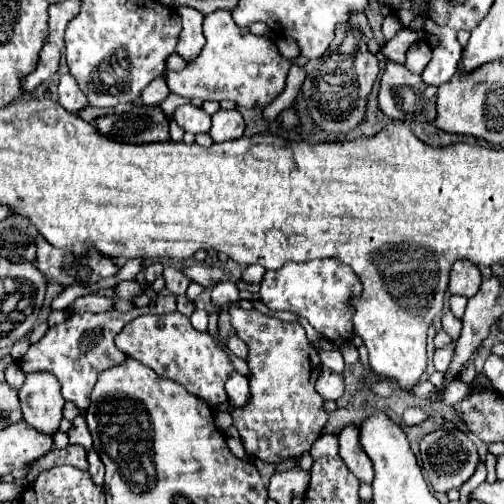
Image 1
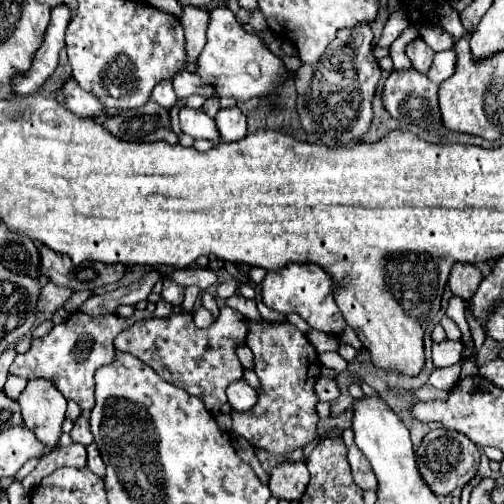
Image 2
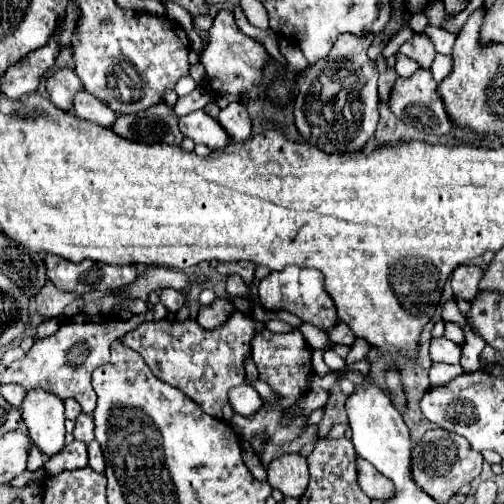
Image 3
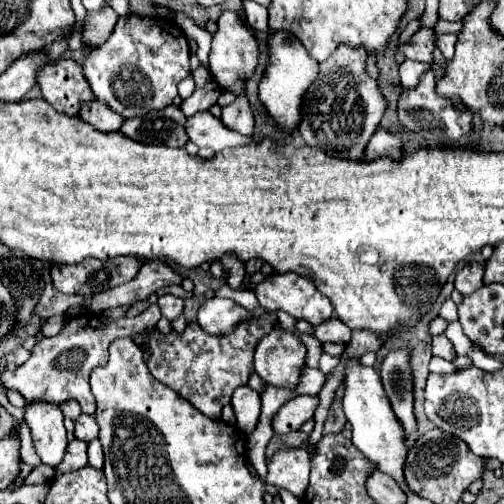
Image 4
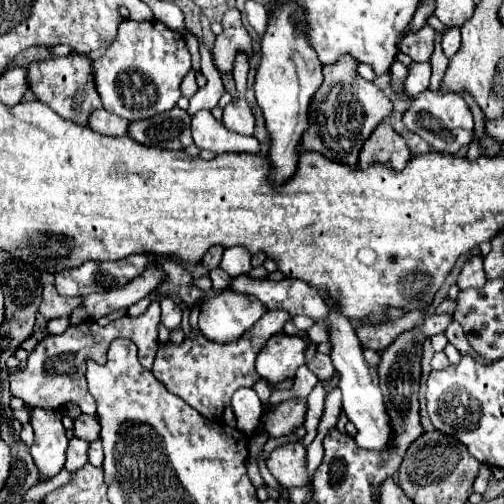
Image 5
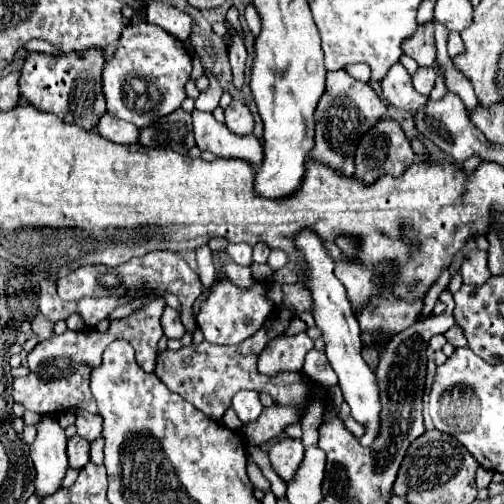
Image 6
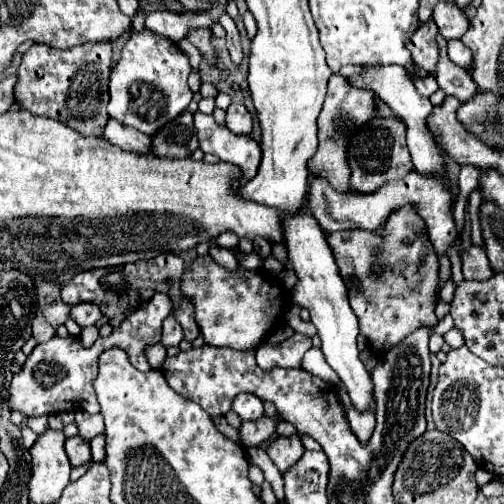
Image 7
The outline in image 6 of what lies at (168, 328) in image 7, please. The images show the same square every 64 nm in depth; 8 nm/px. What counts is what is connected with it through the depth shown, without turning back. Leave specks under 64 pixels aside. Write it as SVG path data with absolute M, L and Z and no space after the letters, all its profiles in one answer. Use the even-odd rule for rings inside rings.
M166 306L164 308L164 316L162 316L162 328L164 328L164 334L168 338L182 338L182 334L186 332L182 322L180 322L180 312Z

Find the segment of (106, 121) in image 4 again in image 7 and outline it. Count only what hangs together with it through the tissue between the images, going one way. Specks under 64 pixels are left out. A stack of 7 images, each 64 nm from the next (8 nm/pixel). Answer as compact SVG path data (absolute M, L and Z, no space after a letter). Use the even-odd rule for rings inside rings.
M108 120L104 126L104 138L122 150L148 154L150 152L150 140L142 132L136 132L136 128L128 128L116 120Z

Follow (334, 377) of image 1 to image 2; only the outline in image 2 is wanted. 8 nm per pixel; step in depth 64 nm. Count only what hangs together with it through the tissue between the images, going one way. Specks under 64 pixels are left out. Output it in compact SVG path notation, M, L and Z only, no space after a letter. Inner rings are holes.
M320 376L316 382L316 394L320 400L336 400L340 396L340 386L330 376Z

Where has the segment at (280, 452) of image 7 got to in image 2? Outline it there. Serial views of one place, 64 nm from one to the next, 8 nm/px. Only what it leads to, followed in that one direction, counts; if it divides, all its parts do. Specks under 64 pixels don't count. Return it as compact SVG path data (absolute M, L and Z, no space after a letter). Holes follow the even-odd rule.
M280 462L272 470L268 486L270 486L270 492L274 498L292 502L304 494L308 480L310 480L310 472L304 462L294 462L294 464Z

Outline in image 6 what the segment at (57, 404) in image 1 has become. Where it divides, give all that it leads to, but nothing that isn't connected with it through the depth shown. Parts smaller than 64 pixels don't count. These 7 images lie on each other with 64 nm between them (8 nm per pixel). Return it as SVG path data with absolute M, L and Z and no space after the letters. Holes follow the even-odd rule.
M40 414L36 430L38 434L30 446L30 456L36 468L36 496L46 498L60 488L68 470L66 436L56 414Z

